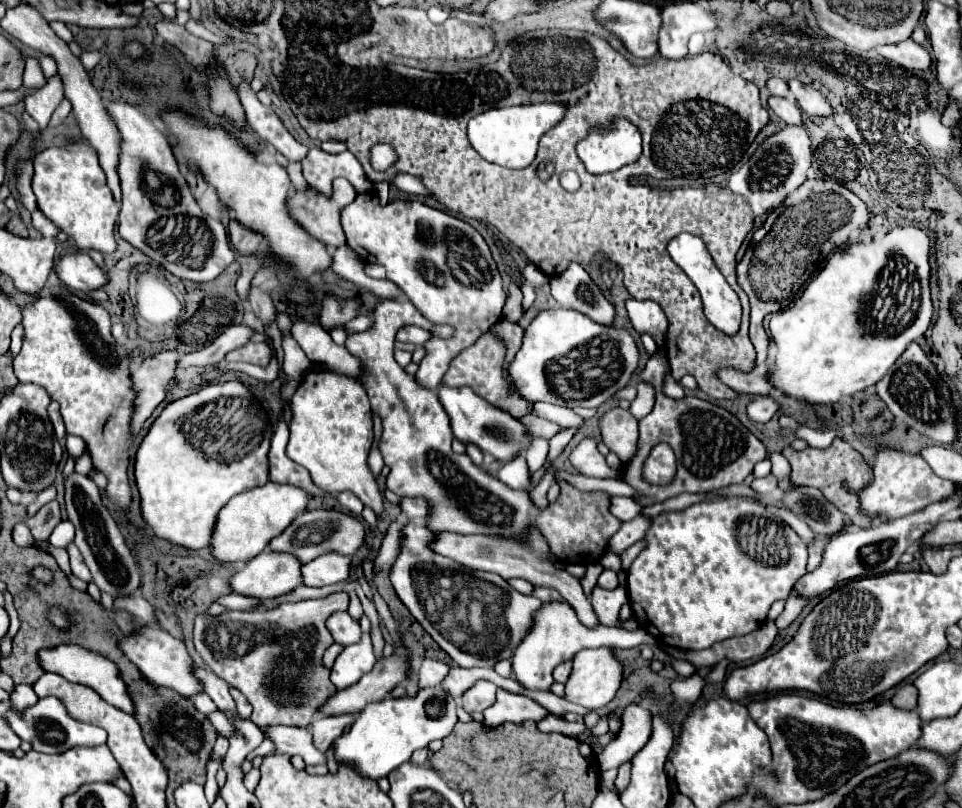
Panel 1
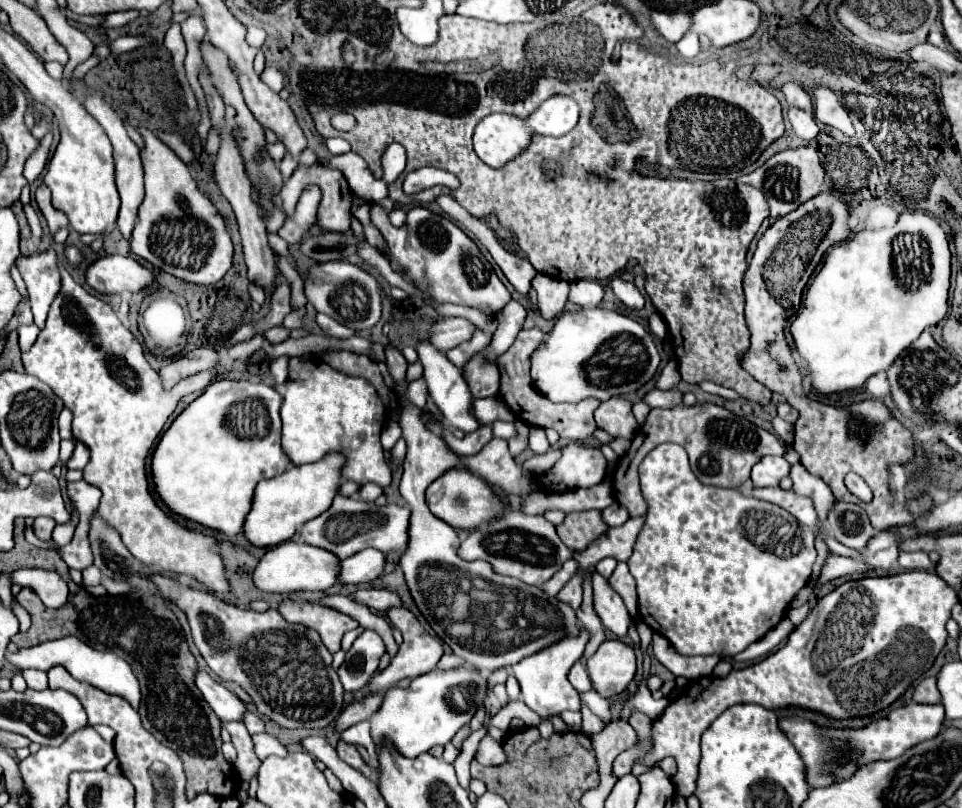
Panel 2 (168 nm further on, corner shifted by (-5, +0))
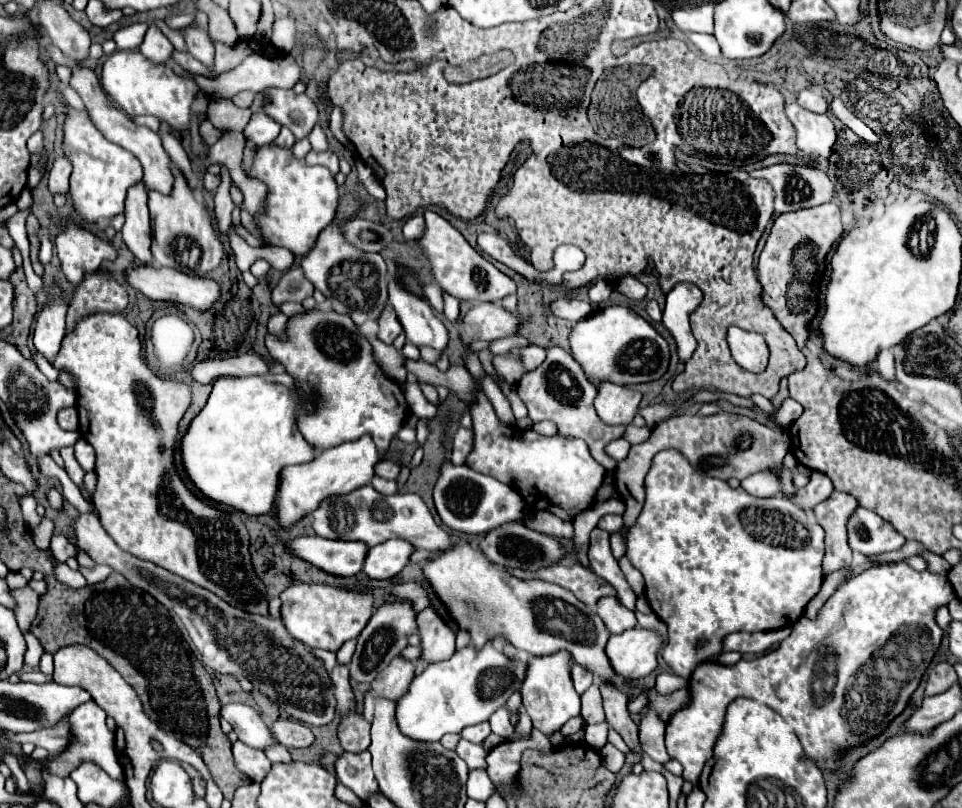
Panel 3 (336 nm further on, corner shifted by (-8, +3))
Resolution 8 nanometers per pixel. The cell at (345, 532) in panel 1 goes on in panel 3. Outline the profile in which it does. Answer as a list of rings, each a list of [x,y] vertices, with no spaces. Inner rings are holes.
[[[361,486],[347,496],[329,498],[313,512],[313,530],[317,536],[331,540],[359,540],[369,548],[391,540],[403,538],[413,544],[417,550],[443,550],[451,544],[451,534],[435,524],[429,508],[417,494],[393,494],[383,496],[375,492],[371,486]]]

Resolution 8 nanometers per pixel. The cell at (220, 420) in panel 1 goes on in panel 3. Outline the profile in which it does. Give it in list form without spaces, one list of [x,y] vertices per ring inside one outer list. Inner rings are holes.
[[[287,374],[247,378],[221,376],[205,404],[181,438],[183,468],[193,486],[211,502],[231,506],[247,516],[267,514],[277,494],[277,476],[283,466],[309,462],[315,450],[307,446],[295,428],[295,416],[303,412]]]

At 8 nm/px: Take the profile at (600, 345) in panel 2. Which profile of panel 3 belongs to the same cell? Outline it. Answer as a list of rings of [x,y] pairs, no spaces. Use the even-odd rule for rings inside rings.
[[[607,306],[597,310],[593,316],[579,320],[569,332],[569,346],[573,360],[595,386],[603,382],[621,386],[651,382],[661,378],[669,366],[667,342],[647,320],[625,306]]]

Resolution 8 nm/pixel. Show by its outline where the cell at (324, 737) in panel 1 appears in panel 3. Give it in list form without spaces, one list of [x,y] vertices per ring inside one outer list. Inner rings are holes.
[[[397,656],[385,670],[377,674],[377,678],[371,684],[371,694],[375,698],[387,698],[387,700],[401,698],[413,680],[413,670],[415,666],[409,660]]]

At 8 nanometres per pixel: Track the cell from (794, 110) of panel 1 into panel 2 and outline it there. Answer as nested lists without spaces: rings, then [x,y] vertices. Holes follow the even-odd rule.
[[[790,107],[788,119],[790,119],[790,123],[792,123],[794,133],[796,133],[800,139],[804,139],[806,143],[810,143],[812,139],[816,139],[816,135],[818,135],[820,129],[818,129],[818,125],[816,125],[816,121],[814,121],[814,115],[812,115],[810,111],[802,111],[802,109],[798,109],[798,107]]]

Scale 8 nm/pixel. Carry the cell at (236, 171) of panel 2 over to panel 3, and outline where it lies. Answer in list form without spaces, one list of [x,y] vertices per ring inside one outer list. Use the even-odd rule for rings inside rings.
[[[187,28],[183,38],[187,42],[189,54],[211,70],[213,68],[213,60],[215,60],[215,48],[213,48],[213,42],[209,40],[207,32],[203,32],[199,28]]]

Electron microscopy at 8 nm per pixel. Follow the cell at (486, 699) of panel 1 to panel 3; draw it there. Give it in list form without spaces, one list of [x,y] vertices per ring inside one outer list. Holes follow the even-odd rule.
[[[481,722],[481,724],[475,724],[475,726],[467,726],[467,730],[461,732],[463,738],[467,738],[467,740],[471,740],[475,744],[481,744],[489,734],[491,734],[489,722]]]

